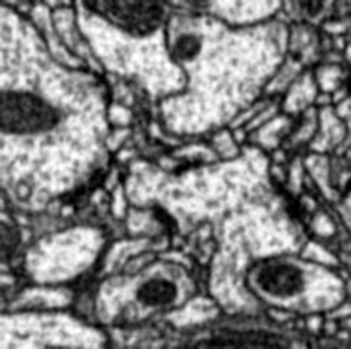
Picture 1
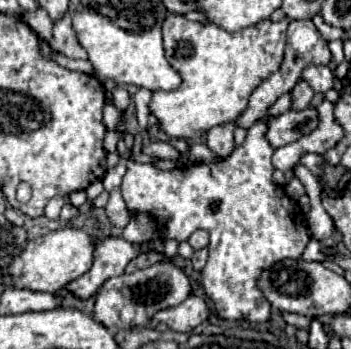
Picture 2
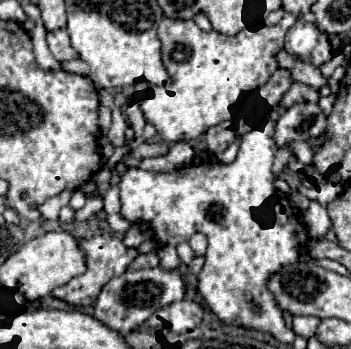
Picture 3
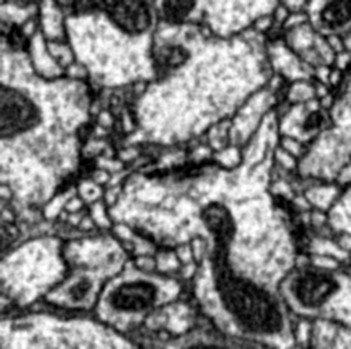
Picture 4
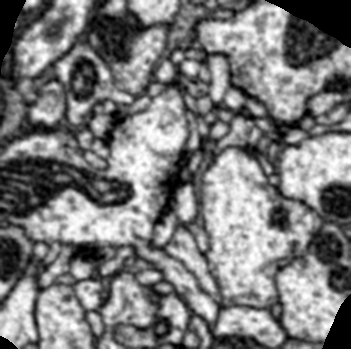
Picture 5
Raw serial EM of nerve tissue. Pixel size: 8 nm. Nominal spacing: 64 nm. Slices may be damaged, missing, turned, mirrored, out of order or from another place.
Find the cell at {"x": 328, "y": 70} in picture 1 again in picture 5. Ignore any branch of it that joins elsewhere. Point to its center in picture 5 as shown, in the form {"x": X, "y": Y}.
{"x": 257, "y": 323}

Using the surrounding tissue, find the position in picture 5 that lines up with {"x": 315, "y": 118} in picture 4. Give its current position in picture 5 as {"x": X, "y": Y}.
{"x": 167, "y": 325}

